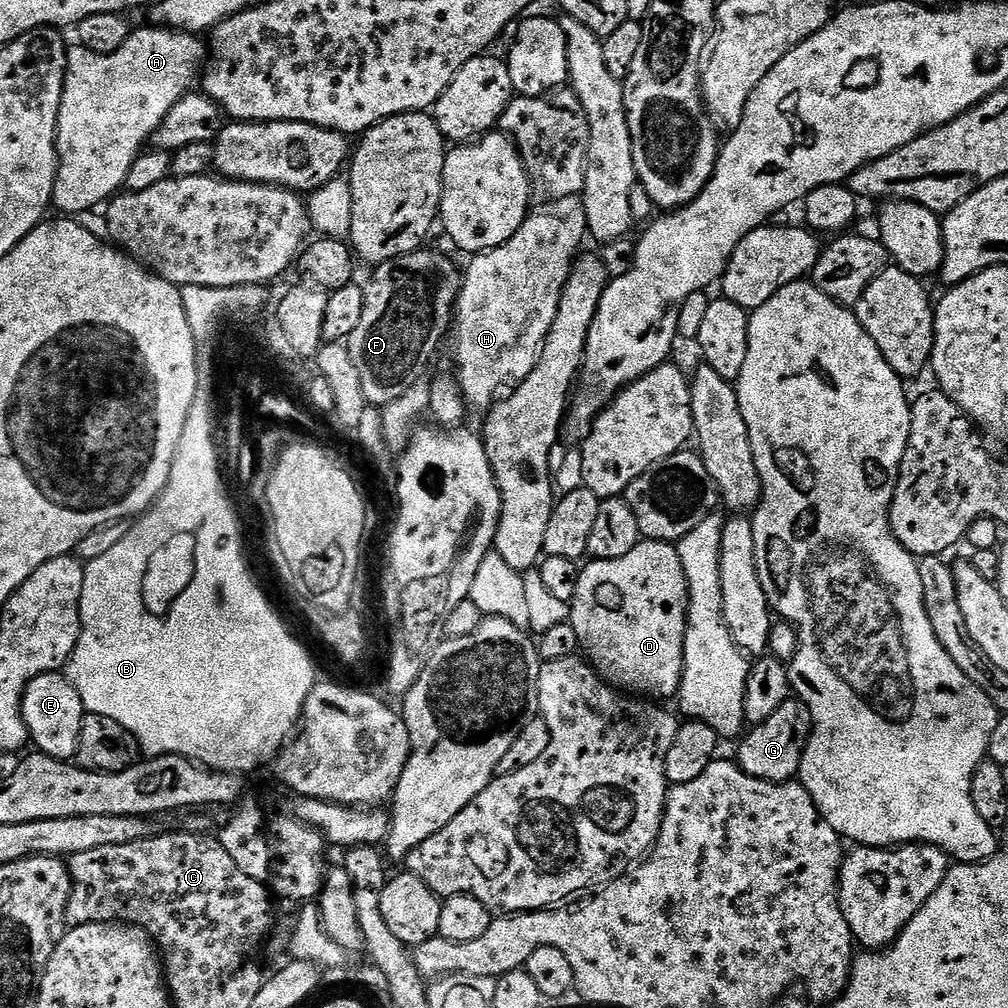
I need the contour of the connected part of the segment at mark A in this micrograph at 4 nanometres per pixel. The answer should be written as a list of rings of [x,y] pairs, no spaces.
[[[147,27],[129,31],[124,45],[113,52],[69,47],[56,127],[58,163],[52,202],[55,211],[60,211],[57,213],[79,214],[107,205],[127,185],[130,166],[162,126],[166,114],[193,91],[192,83],[201,75],[206,44],[199,35]]]

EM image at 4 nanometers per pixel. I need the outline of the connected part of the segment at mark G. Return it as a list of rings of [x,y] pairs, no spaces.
[[[789,698],[778,706],[778,710],[774,710],[774,714],[770,714],[770,718],[766,718],[766,722],[755,725],[751,731],[739,741],[738,763],[742,771],[763,780],[791,781],[799,773],[804,747],[812,734],[812,716],[806,705],[801,704],[799,699]]]

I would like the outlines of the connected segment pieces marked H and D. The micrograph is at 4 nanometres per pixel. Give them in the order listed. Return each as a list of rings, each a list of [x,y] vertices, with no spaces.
[[[572,197],[556,200],[536,211],[524,219],[514,238],[489,252],[475,253],[469,259],[472,261],[468,264],[468,272],[466,268],[462,276],[460,297],[456,299],[454,313],[452,356],[456,359],[454,375],[459,380],[461,394],[473,409],[491,408],[501,393],[521,384],[540,361],[544,339],[550,334],[558,314],[562,290],[570,278],[572,264],[581,251],[580,243],[588,236],[583,199]]]
[[[641,539],[634,550],[622,554],[622,558],[585,563],[578,578],[578,594],[574,594],[570,605],[570,622],[578,634],[587,663],[613,688],[656,702],[668,702],[664,700],[671,696],[673,699],[682,682],[688,625],[688,586],[677,545],[663,540]]]

